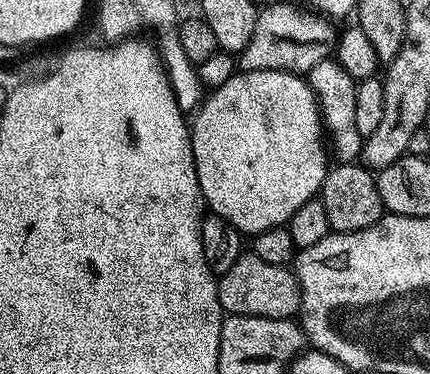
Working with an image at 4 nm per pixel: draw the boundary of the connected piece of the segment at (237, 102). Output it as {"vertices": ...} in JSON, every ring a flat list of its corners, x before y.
{"vertices":[[246,70,238,72,233,78,226,80,226,84,222,84,218,89,211,91,203,99,202,105,195,111,194,117,196,117,196,123,194,121,191,123,190,133,203,205,211,213,222,216,222,220,230,220,230,224,234,224,234,228,239,230,241,235,255,236,275,226,285,225,290,220,290,216,294,216,294,212,298,212,298,208,302,208,302,204,306,204,306,200,319,195,320,186,324,183,324,177,328,175,330,169,330,158,326,153,326,134,322,129,320,108,316,105,314,92,308,87,307,81,301,75,287,74,281,70,271,70,270,72]]}

